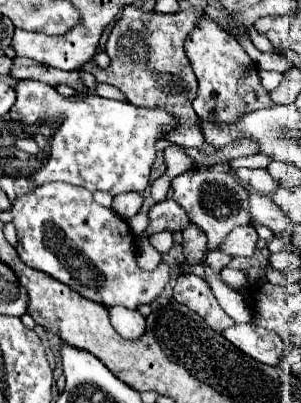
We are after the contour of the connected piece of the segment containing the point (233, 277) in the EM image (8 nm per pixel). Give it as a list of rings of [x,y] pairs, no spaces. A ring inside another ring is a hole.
[[[225,267],[225,269],[221,271],[221,277],[223,277],[223,281],[225,281],[227,285],[231,285],[231,287],[245,287],[245,285],[249,285],[245,273],[239,271],[239,269]]]

